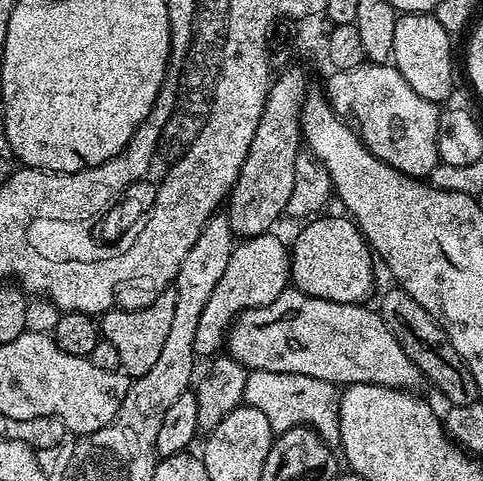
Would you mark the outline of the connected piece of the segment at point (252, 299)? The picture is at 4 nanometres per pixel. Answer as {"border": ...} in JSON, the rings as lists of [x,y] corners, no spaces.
{"border":[[[273,235],[250,236],[234,247],[231,262],[227,262],[227,270],[223,270],[223,278],[219,278],[215,290],[211,290],[211,298],[207,298],[207,306],[203,306],[203,314],[199,314],[199,330],[195,330],[193,347],[198,357],[216,357],[226,347],[227,333],[242,312],[275,302],[275,298],[279,298],[279,294],[290,287],[291,252],[286,241],[284,244],[279,237]]]}

